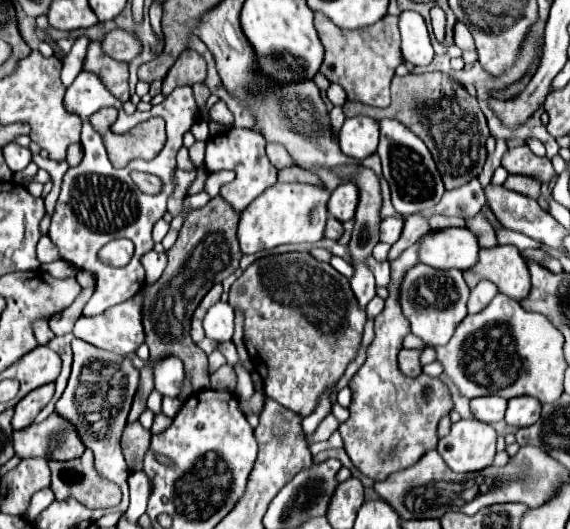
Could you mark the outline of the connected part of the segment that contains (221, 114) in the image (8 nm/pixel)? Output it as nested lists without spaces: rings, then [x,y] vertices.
[[[217,101],[211,107],[211,119],[215,123],[221,123],[221,125],[233,125],[233,113],[227,109],[225,101]]]

